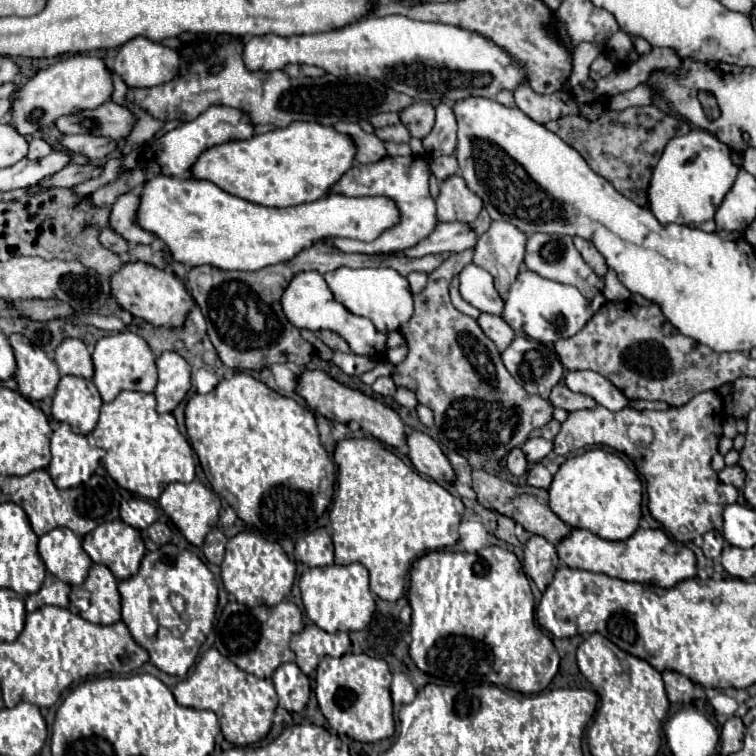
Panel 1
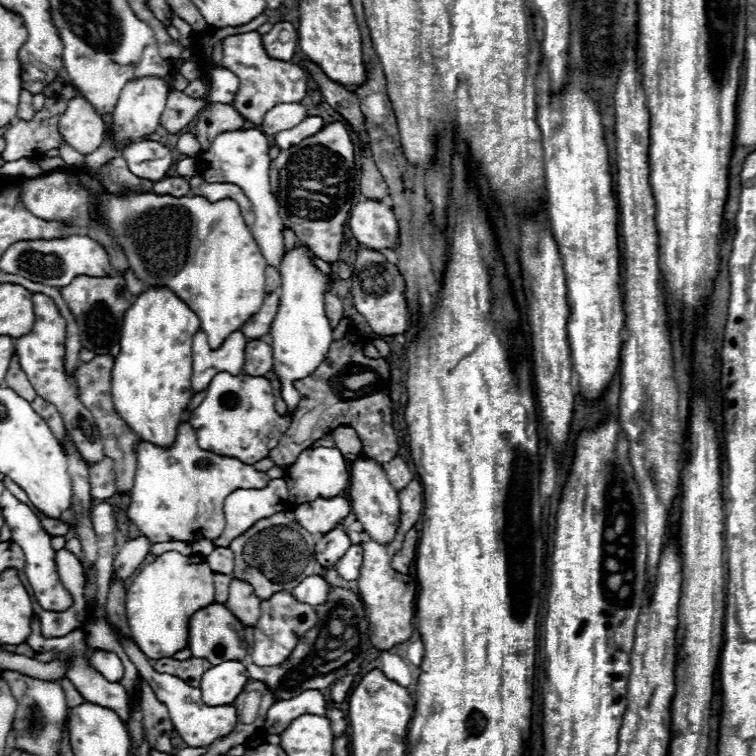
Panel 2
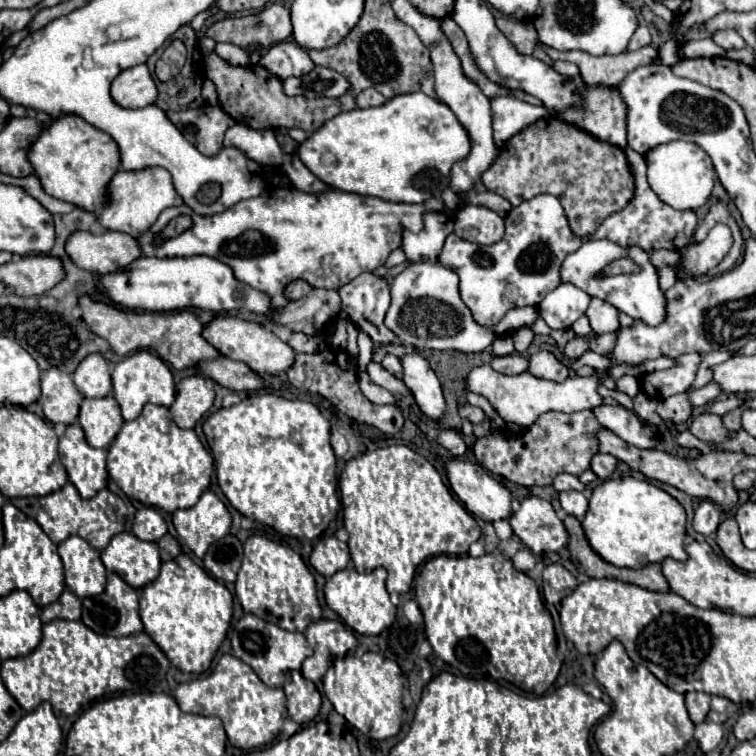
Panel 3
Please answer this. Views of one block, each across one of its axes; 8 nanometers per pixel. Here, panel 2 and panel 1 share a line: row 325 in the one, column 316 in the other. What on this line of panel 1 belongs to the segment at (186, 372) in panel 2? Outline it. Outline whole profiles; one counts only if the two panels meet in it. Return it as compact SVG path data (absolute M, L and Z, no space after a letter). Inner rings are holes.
M292 122L292 126L288 128L276 128L266 134L254 134L248 140L232 140L206 148L192 166L192 178L208 178L224 192L254 204L284 208L284 206L314 202L326 196L332 190L332 186L340 180L340 176L352 166L352 162L354 162L354 142L348 136L336 132L332 126L320 126L316 122Z

